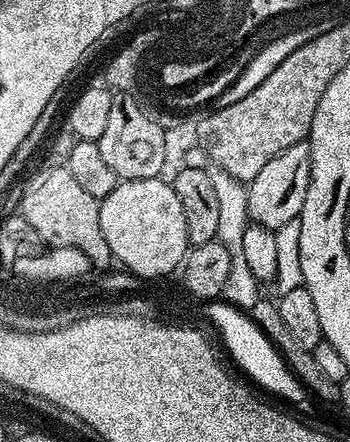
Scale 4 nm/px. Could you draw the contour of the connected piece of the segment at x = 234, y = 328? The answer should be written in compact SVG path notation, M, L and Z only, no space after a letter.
M217 299L206 306L205 318L214 326L217 335L233 361L260 387L270 394L290 403L300 403L308 397L308 392L295 373L289 368L284 357L263 331L252 321L251 316L235 305Z

